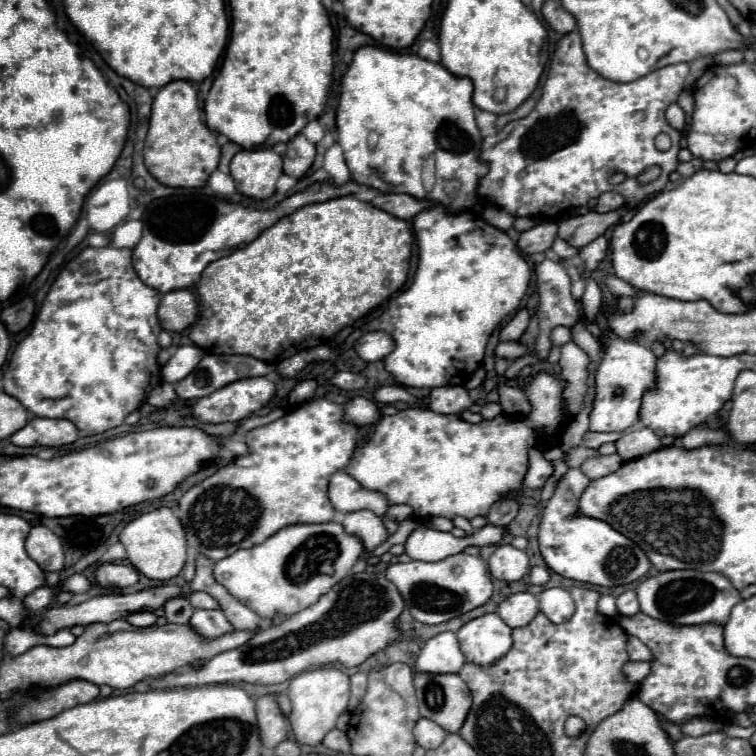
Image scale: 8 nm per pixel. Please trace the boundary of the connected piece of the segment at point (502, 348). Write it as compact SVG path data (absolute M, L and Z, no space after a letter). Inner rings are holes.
M501 341L495 349L497 357L503 357L507 363L511 363L517 357L523 357L527 353L527 345L523 345L521 341Z

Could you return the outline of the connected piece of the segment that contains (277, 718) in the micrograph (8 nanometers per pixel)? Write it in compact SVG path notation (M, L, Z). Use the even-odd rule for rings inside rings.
M267 693L257 699L257 721L265 749L275 749L287 739L287 721L277 705L275 693Z

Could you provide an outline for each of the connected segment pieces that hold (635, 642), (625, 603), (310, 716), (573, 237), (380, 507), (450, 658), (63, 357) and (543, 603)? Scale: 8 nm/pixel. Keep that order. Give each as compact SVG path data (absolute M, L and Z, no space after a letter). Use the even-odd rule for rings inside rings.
M629 637L627 651L629 651L631 661L651 661L651 657L653 657L653 653L649 651L649 647L643 641L639 641L637 637Z
M625 591L623 595L617 597L617 609L621 615L635 615L639 613L639 601L637 601L637 595L635 591Z
M319 667L319 669L309 669L303 671L299 675L295 675L289 683L289 699L291 699L291 729L295 739L301 745L319 745L325 737L325 733L329 733L335 723L337 717L347 711L347 701L349 701L349 675L337 667Z
M625 207L609 211L609 213L597 213L589 211L585 215L575 215L567 217L559 223L559 237L571 243L573 247L585 247L599 235L603 235L611 225L617 225L621 219L621 213Z
M337 471L329 481L329 499L333 507L341 513L369 509L379 517L385 517L389 509L389 499L381 491L371 491L361 487L351 475L345 471Z
M445 631L425 643L415 661L415 669L427 673L459 673L463 663L465 655L459 649L455 633Z
M85 247L73 257L53 281L29 335L15 347L3 373L3 389L19 399L27 411L39 417L71 419L89 435L119 427L123 419L139 409L149 391L161 383L157 363L157 335L161 331L157 305L161 293L147 287L131 265L131 249Z
M553 587L553 589L545 589L539 595L539 609L553 623L563 623L563 621L571 619L571 615L575 613L575 603L567 589Z

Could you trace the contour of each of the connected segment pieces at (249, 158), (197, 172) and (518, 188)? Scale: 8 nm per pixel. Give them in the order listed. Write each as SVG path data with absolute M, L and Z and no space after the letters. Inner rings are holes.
M273 149L239 151L231 159L231 177L237 189L253 199L267 199L283 173L283 159Z
M171 81L153 99L149 133L145 139L145 167L163 185L203 187L217 169L221 149L215 133L201 121L197 89L189 81Z
M577 29L563 35L557 43L557 49L541 91L541 99L535 105L535 109L527 117L511 121L495 135L489 135L483 139L479 159L489 165L489 171L487 175L481 177L477 185L477 195L493 197L499 207L505 207L505 211L515 217L553 219L559 215L559 211L565 211L571 207L585 207L589 199L599 197L605 191L613 191L613 189L619 191L625 197L625 201L631 203L631 207L635 207L647 195L663 191L669 173L675 171L679 165L677 153L681 149L679 147L681 131L673 129L665 121L665 109L673 101L677 101L679 93L683 91L687 73L689 73L689 63L675 63L675 65L657 69L637 81L615 83L601 77L587 65ZM663 131L671 137L671 149L665 153L657 151L655 147L655 137ZM653 165L661 167L661 175L655 181L641 185L637 177ZM613 173L625 173L627 179L619 185L611 185L609 177Z

